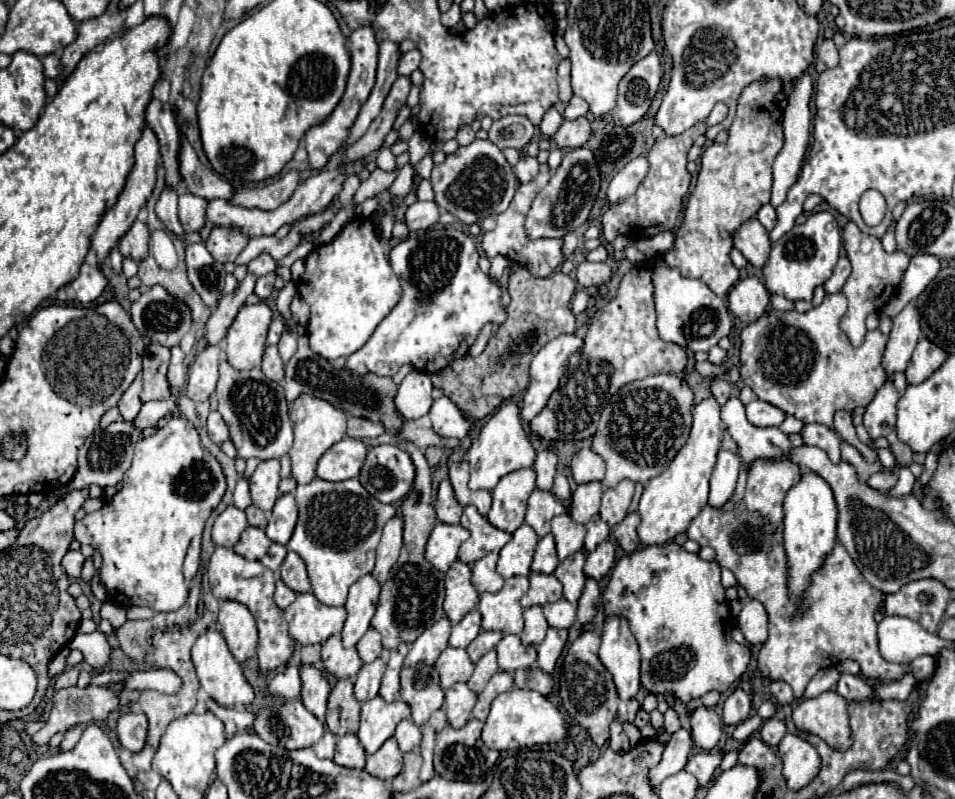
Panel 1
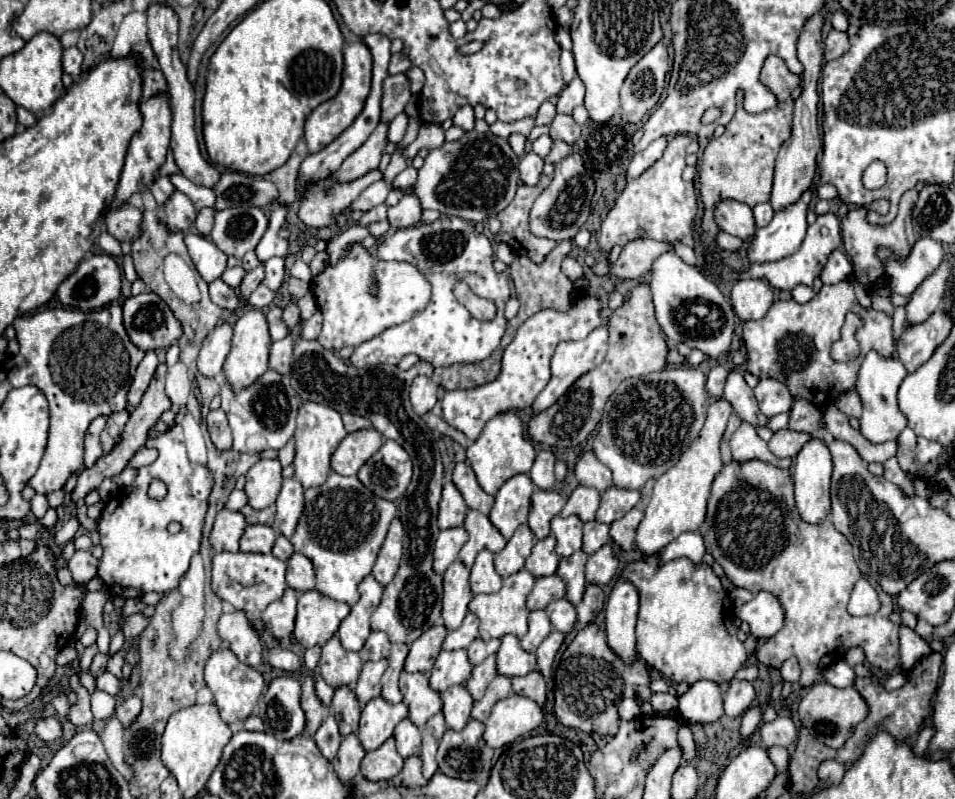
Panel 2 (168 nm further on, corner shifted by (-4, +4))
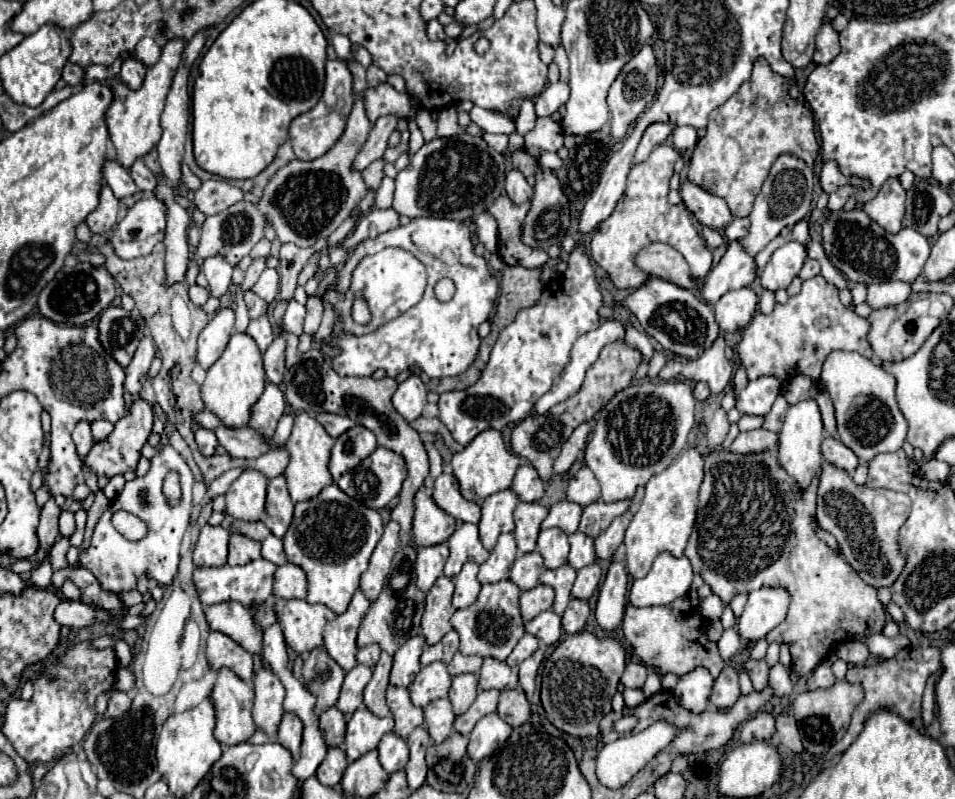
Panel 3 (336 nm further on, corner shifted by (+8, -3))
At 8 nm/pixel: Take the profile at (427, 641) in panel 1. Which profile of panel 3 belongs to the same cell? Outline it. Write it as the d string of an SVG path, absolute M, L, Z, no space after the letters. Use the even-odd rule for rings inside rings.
M423 636L409 638L393 656L393 670L391 670L391 684L395 686L409 686L421 670L419 656L427 646Z

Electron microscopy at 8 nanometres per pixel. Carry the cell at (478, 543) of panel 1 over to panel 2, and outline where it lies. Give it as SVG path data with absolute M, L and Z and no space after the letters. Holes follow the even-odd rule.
M473 509L465 517L465 531L469 533L469 541L459 551L459 561L465 563L465 567L473 565L479 551L487 549L491 553L499 553L507 543L505 537L493 527L489 517Z

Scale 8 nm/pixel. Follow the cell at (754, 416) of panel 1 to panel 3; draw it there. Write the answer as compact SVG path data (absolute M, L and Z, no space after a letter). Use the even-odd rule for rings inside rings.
M773 376L751 380L745 390L737 394L737 410L751 416L767 416L775 398L781 394L781 382Z

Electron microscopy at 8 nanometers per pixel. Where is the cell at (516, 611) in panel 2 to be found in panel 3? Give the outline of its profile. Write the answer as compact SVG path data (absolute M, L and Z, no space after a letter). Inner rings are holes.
M501 580L495 584L483 584L479 598L463 610L457 610L451 616L451 626L461 636L461 654L477 654L477 656L495 656L497 660L505 660L513 646L523 636L523 620L519 614L519 596L521 590L511 580Z

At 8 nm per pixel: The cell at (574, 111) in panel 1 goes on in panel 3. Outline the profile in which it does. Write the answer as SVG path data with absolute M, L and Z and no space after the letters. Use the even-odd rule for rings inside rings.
M555 82L547 84L547 88L535 98L535 110L537 116L551 116L569 100L569 84L567 82Z

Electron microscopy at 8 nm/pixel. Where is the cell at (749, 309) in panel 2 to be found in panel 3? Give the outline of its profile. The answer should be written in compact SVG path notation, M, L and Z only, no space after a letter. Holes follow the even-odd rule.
M751 288L731 290L719 298L719 302L713 306L715 318L725 332L737 332L743 330L753 314L757 312L757 294Z

